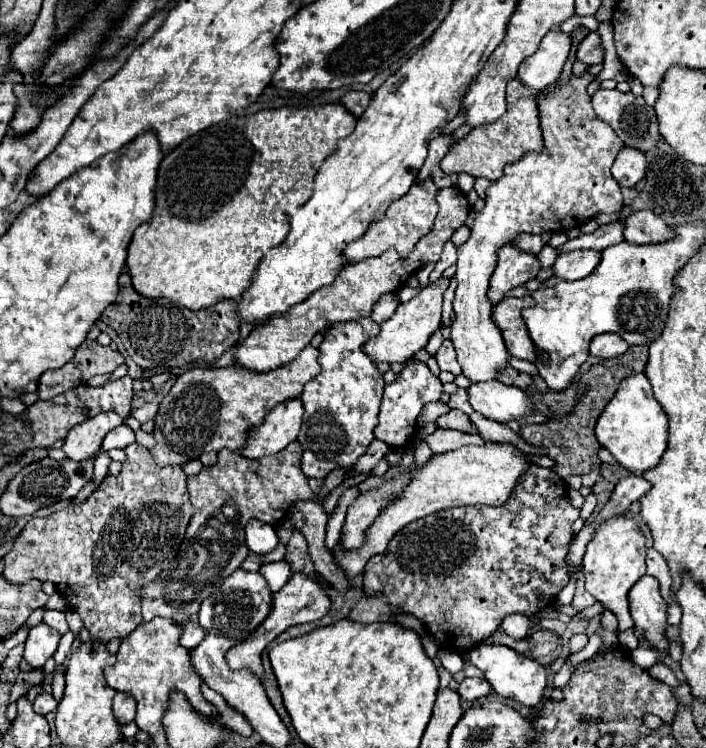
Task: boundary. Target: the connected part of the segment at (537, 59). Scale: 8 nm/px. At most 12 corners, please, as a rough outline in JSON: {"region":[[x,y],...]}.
{"region":[[547,32],[517,78],[543,90],[559,78],[569,56],[569,34]]}

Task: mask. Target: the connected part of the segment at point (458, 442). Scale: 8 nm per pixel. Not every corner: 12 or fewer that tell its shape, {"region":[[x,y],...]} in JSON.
{"region":[[439,430],[431,436],[413,440],[413,450],[419,440],[433,448],[435,454],[457,450],[465,444],[483,446],[479,434]]}

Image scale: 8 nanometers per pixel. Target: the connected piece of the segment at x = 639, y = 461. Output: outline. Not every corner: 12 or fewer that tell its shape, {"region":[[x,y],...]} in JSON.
{"region":[[645,374],[619,384],[595,434],[629,470],[659,464],[667,416]]}

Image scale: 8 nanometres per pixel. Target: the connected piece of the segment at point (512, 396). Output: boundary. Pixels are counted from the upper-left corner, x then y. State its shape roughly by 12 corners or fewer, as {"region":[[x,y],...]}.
{"region":[[487,380],[471,384],[471,408],[495,422],[533,412],[517,386]]}

